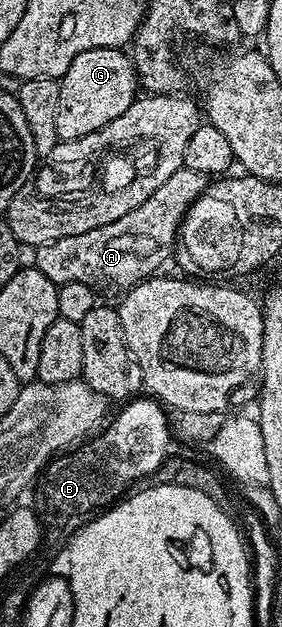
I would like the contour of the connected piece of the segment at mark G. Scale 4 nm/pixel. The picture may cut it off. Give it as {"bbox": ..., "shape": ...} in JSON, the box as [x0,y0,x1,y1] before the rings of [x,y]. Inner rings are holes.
{"bbox":[57,47,140,140],"shape":[[[98,47],[73,57],[69,69],[59,80],[57,133],[60,140],[85,137],[101,130],[109,125],[109,121],[121,117],[121,113],[125,113],[125,109],[135,103],[140,91],[135,63],[126,50],[118,47]]]}

